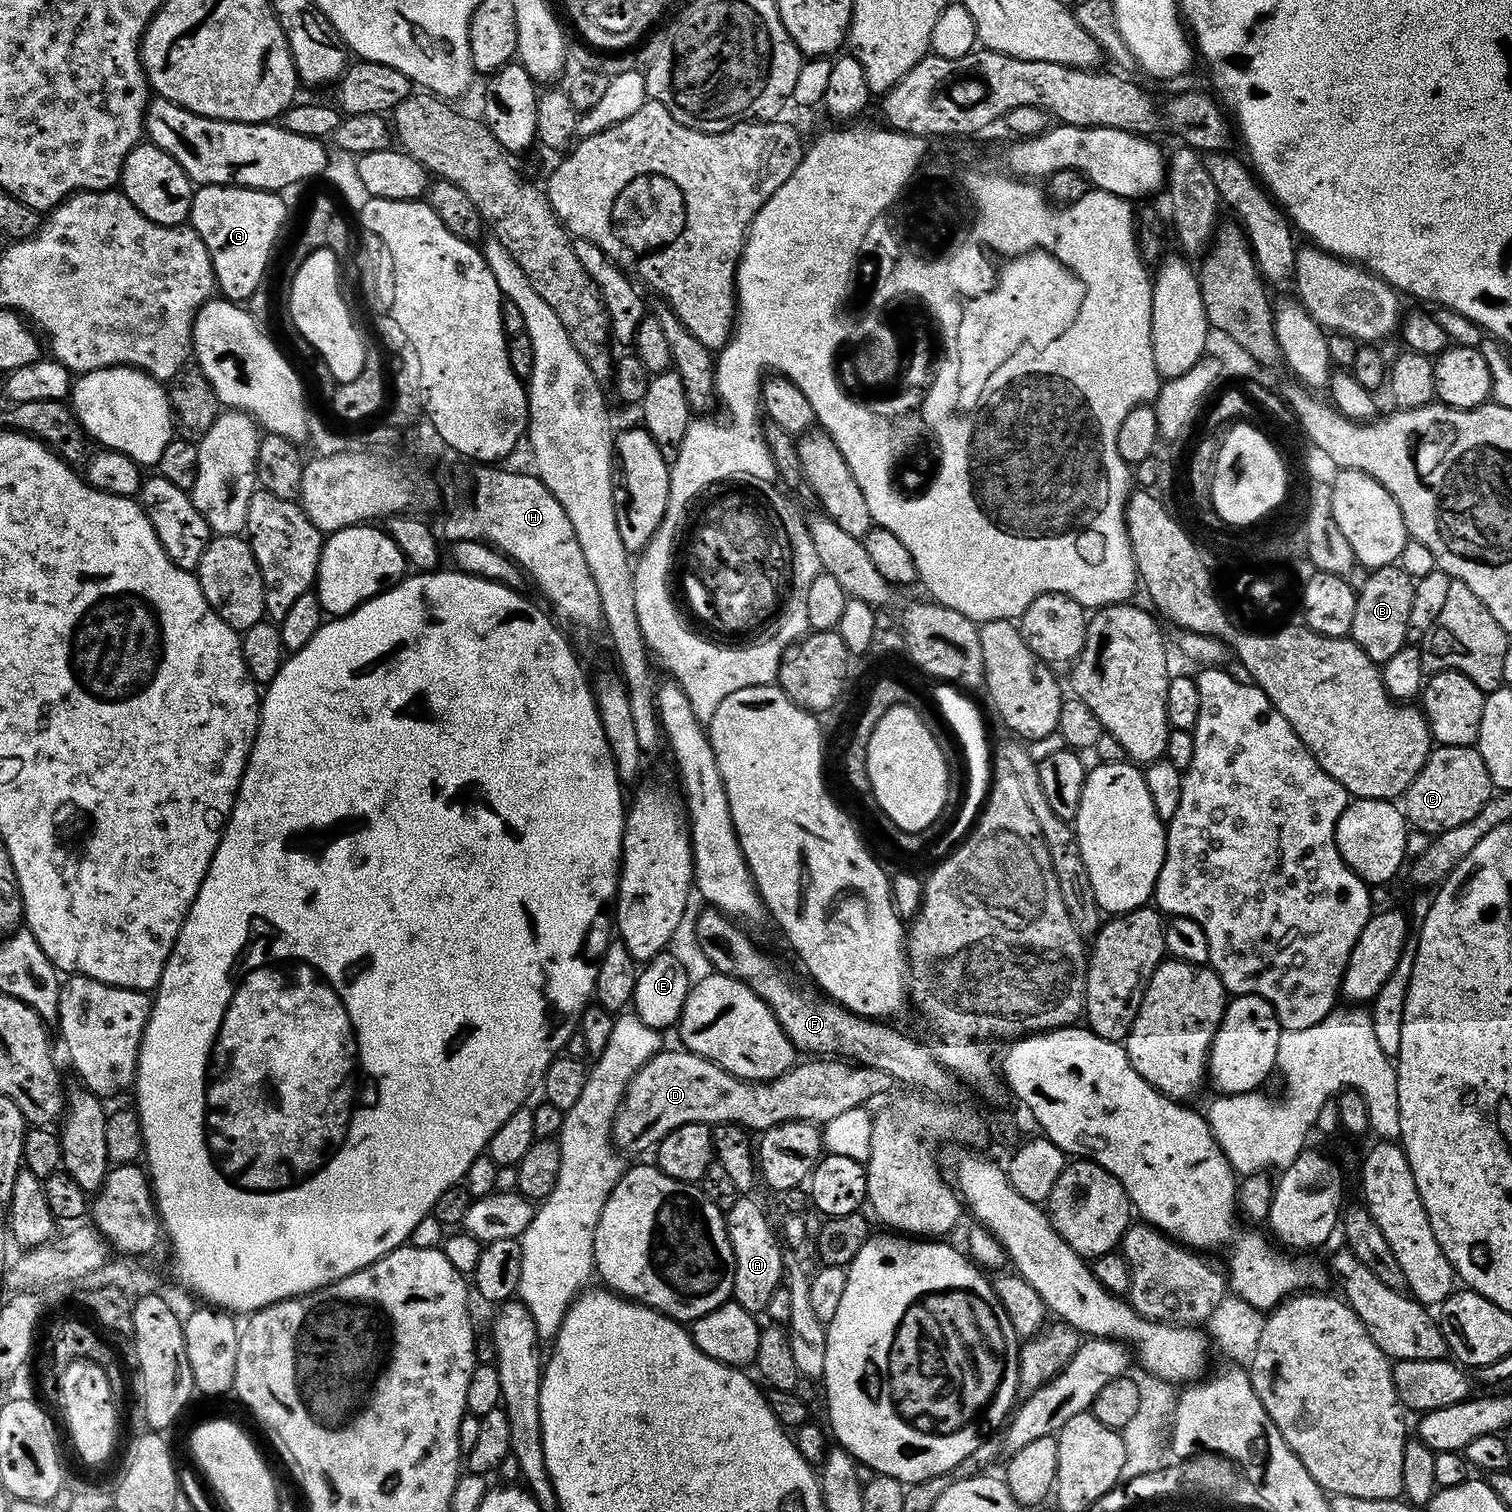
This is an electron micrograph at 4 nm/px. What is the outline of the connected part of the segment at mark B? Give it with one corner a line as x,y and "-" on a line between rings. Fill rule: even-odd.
1399,563
1371,569
1366,578
1366,583
1358,589
1350,638
1378,666
1384,665
1388,659
1393,658
1394,654
1397,654
1409,643
1408,623
1410,622
1410,605
1413,602
1414,578
1410,574
1406,574
1406,570
1402,570

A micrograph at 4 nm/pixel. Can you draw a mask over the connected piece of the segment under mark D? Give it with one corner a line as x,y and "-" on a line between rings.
679,1051
657,1052
628,1081
628,1088
624,1091
624,1098
616,1110
616,1117
612,1123
612,1143
621,1153
655,1149
660,1140
666,1138
672,1130
688,1123
704,1123
709,1126
740,1124
749,1130
773,1128
791,1120
806,1120
817,1126
823,1126
830,1118
838,1118
843,1111
859,1108
869,1103
870,1098
894,1086
892,1077
884,1071
840,1058
808,1058
805,1059
808,1060
805,1064
797,1063
773,1080
763,1082
739,1080
724,1068
719,1068
713,1060
702,1058
696,1052

